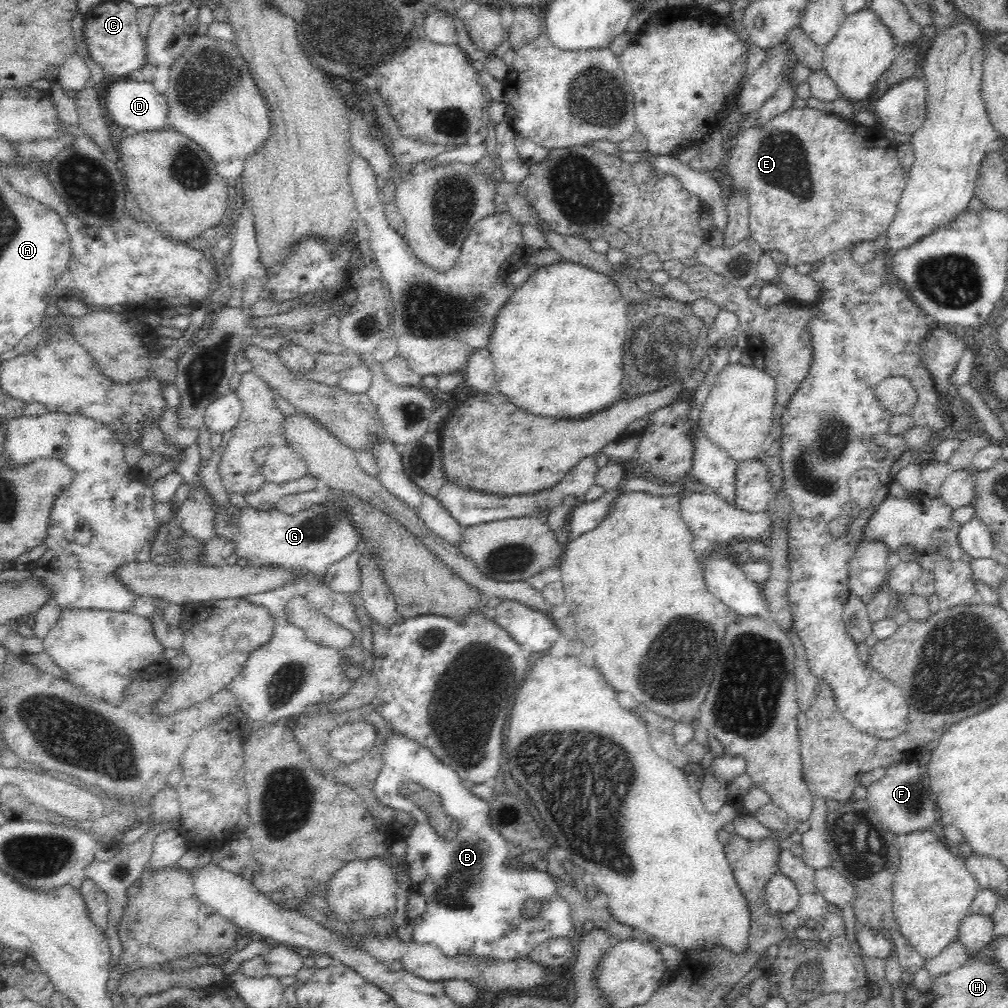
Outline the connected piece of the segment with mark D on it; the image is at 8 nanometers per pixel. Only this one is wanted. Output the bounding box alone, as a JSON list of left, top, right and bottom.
[106,79,168,132]

